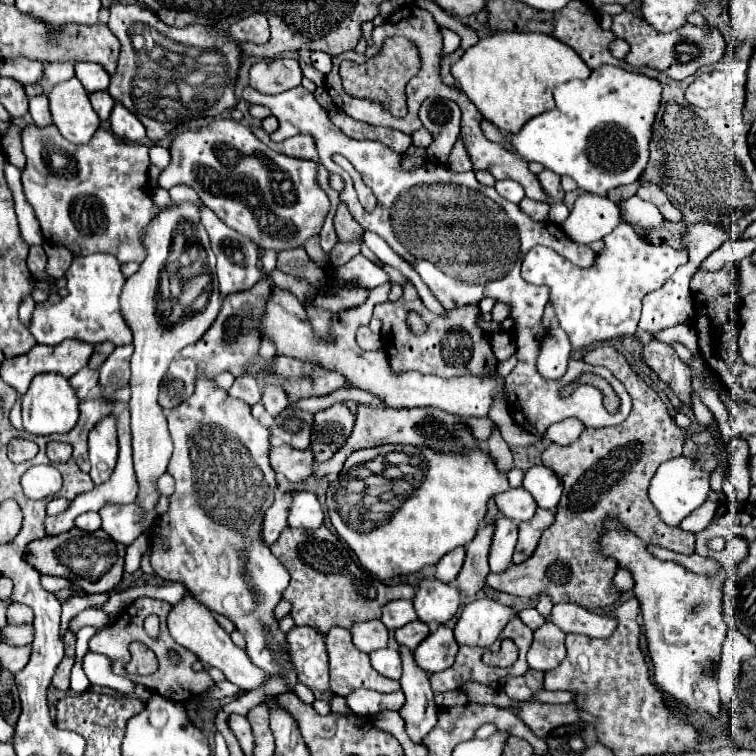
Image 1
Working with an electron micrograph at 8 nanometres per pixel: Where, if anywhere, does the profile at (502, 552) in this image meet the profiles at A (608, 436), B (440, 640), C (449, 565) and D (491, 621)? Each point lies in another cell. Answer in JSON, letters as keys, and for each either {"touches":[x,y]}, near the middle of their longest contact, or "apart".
{"A":{"touches":[502,571]},"B":"apart","C":"apart","D":"apart"}

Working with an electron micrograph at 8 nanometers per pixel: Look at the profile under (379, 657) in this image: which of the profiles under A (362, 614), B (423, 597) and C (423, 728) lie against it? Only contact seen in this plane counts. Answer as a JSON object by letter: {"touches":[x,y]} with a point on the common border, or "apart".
{"A":"apart","B":"apart","C":{"touches":[401,664]}}

